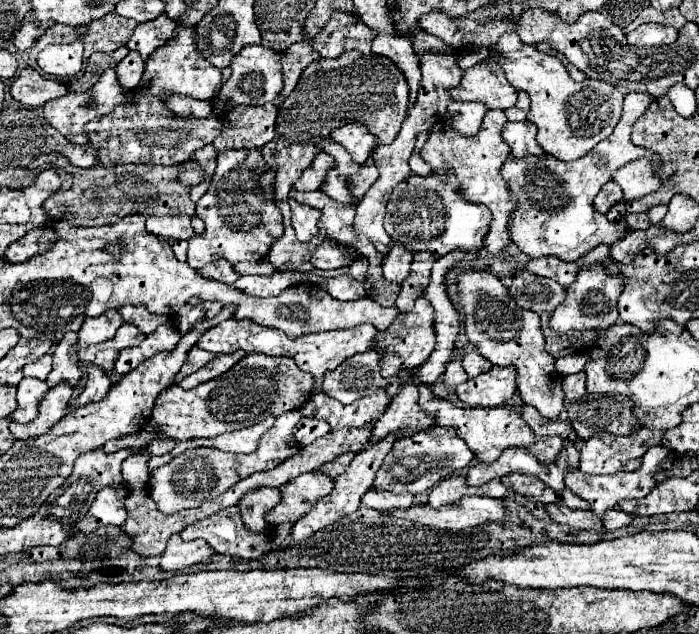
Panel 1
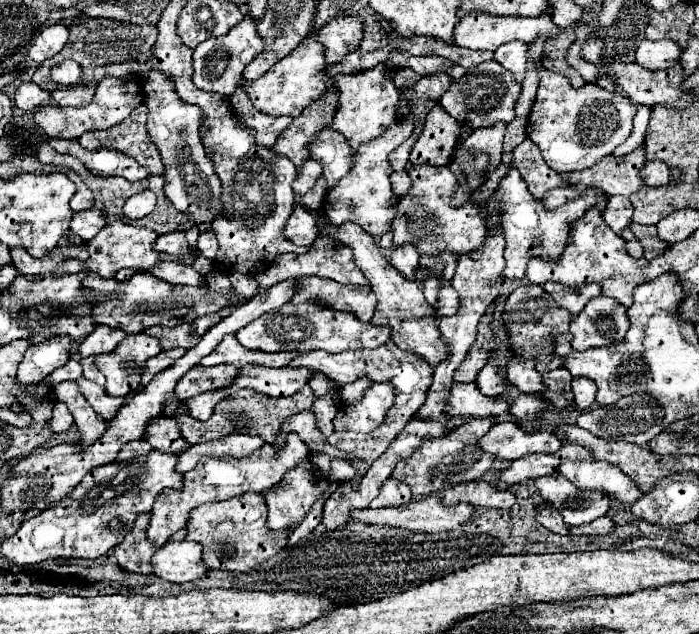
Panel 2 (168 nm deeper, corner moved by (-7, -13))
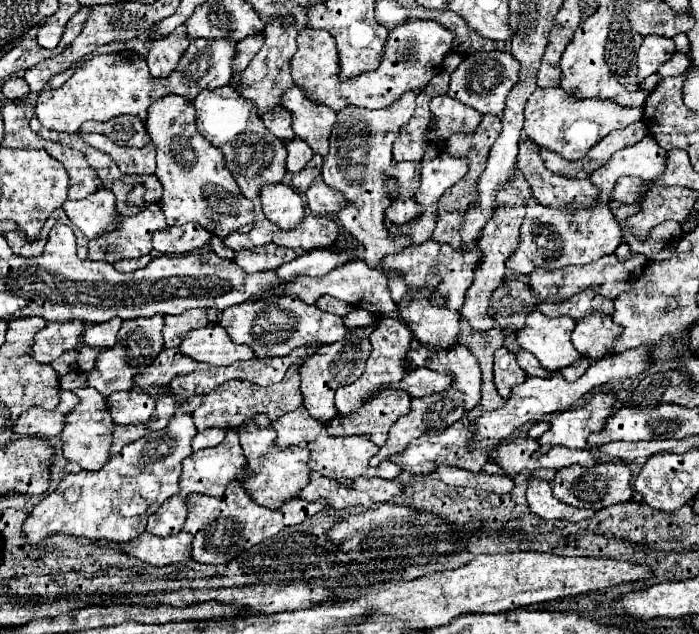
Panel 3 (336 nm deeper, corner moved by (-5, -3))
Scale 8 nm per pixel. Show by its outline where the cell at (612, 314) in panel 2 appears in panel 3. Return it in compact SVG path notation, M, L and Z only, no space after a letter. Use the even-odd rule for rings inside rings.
M596 312L594 316L580 320L576 324L576 330L572 334L572 344L582 356L590 360L602 360L604 356L612 354L612 348L620 338L620 334L622 328L614 324L610 316Z

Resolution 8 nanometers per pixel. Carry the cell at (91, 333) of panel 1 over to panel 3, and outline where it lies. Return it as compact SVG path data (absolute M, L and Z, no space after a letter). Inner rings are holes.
M108 320L104 324L92 324L84 330L84 344L88 346L100 346L100 348L110 348L116 344L116 334L120 330L122 320Z

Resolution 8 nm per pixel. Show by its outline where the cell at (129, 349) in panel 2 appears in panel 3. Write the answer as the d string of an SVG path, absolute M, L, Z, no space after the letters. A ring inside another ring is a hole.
M150 316L148 320L128 320L128 322L122 322L116 346L98 354L94 372L87 373L74 369L70 374L60 378L60 389L73 391L76 388L92 386L106 398L112 392L130 390L132 384L134 384L132 378L138 372L144 372L144 368L148 368L148 364L152 364L152 360L162 352L162 348L164 348L162 328L164 328L164 316Z

